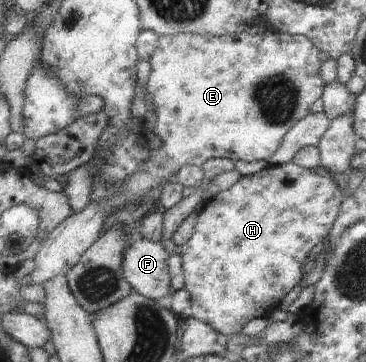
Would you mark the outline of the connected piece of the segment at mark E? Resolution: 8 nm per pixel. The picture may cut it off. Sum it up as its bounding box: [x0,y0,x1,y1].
[28,30,326,285]

